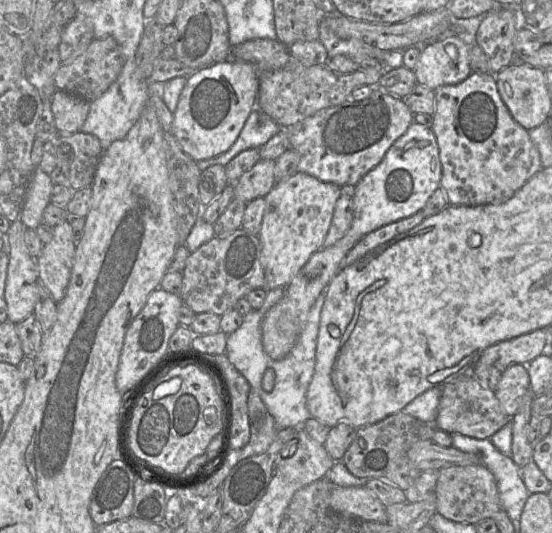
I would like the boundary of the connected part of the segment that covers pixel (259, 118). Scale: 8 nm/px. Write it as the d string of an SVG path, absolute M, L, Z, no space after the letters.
M255 109L249 115L240 135L230 149L217 157L197 161L198 168L204 171L213 165L225 166L242 151L253 148L259 149L278 134L281 129L282 127L272 118L259 109Z

